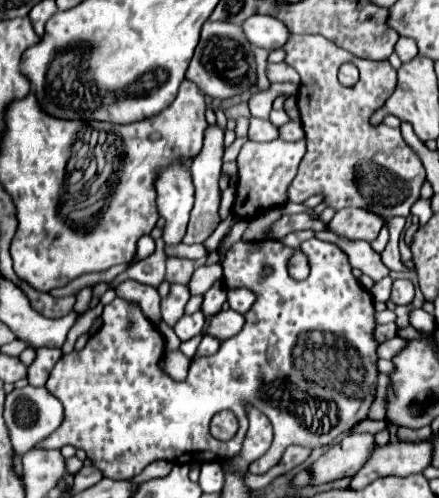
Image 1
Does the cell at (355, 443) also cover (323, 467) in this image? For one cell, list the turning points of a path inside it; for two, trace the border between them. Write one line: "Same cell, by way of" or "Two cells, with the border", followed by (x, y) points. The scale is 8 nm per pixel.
Same cell, by way of (330, 463)

